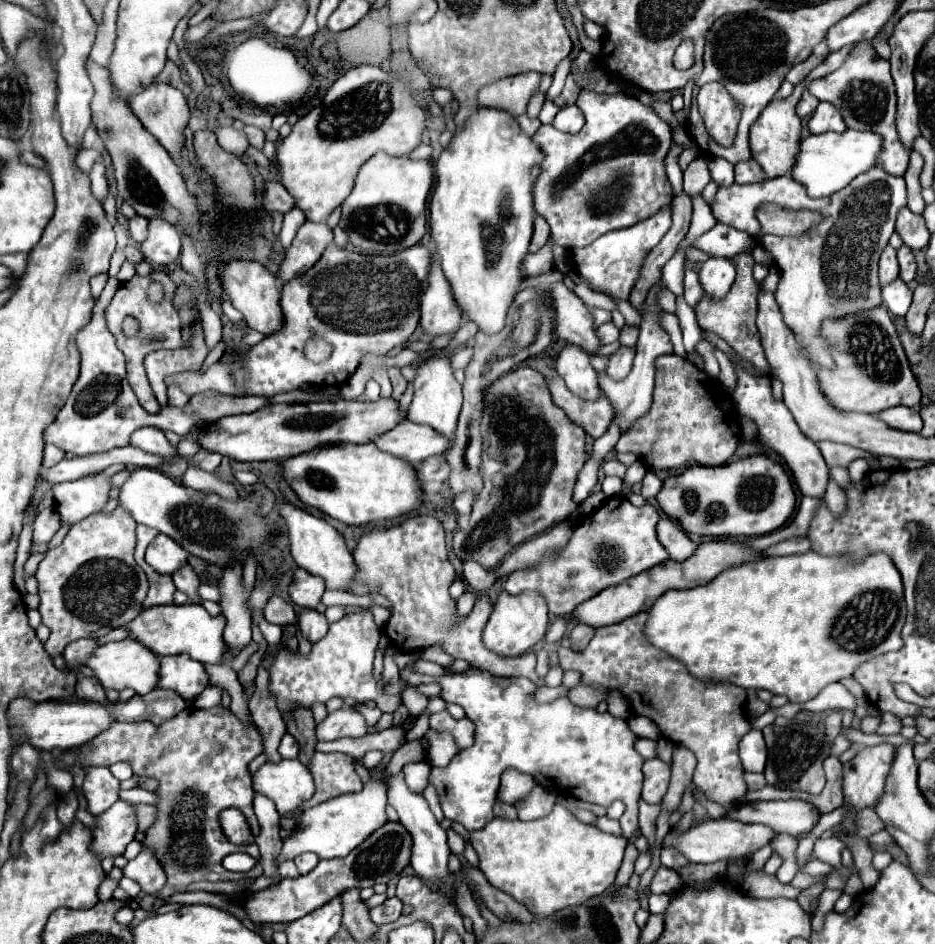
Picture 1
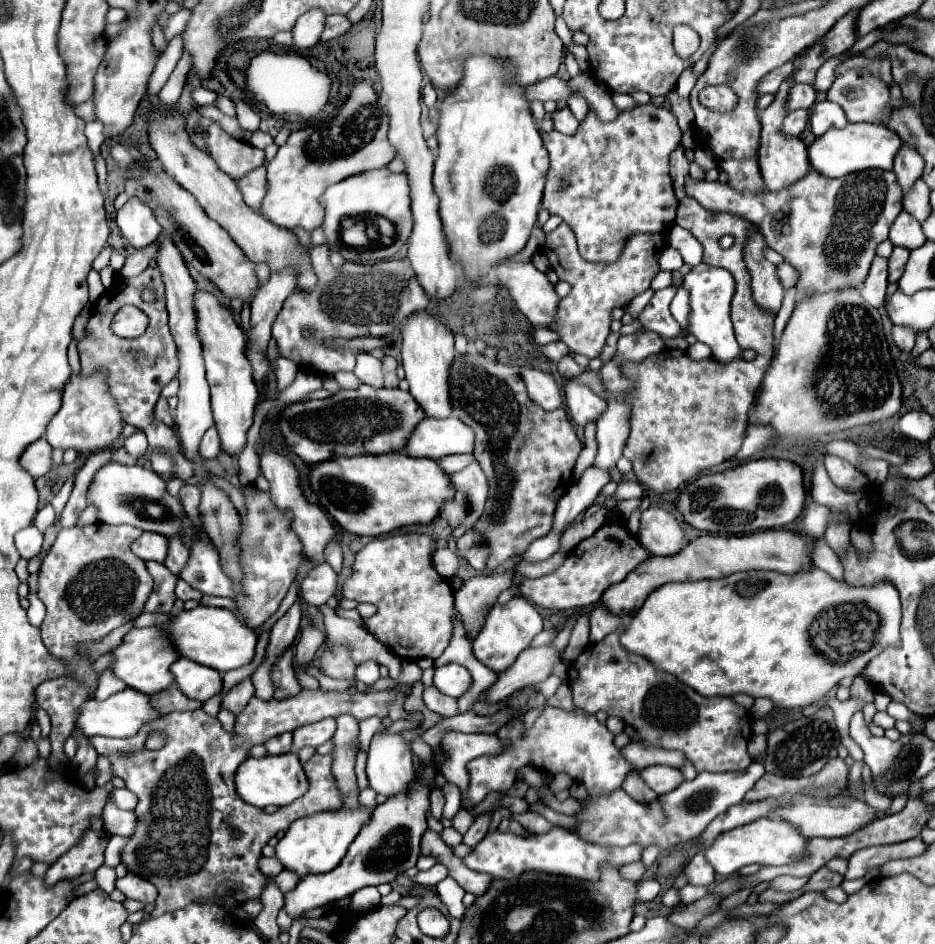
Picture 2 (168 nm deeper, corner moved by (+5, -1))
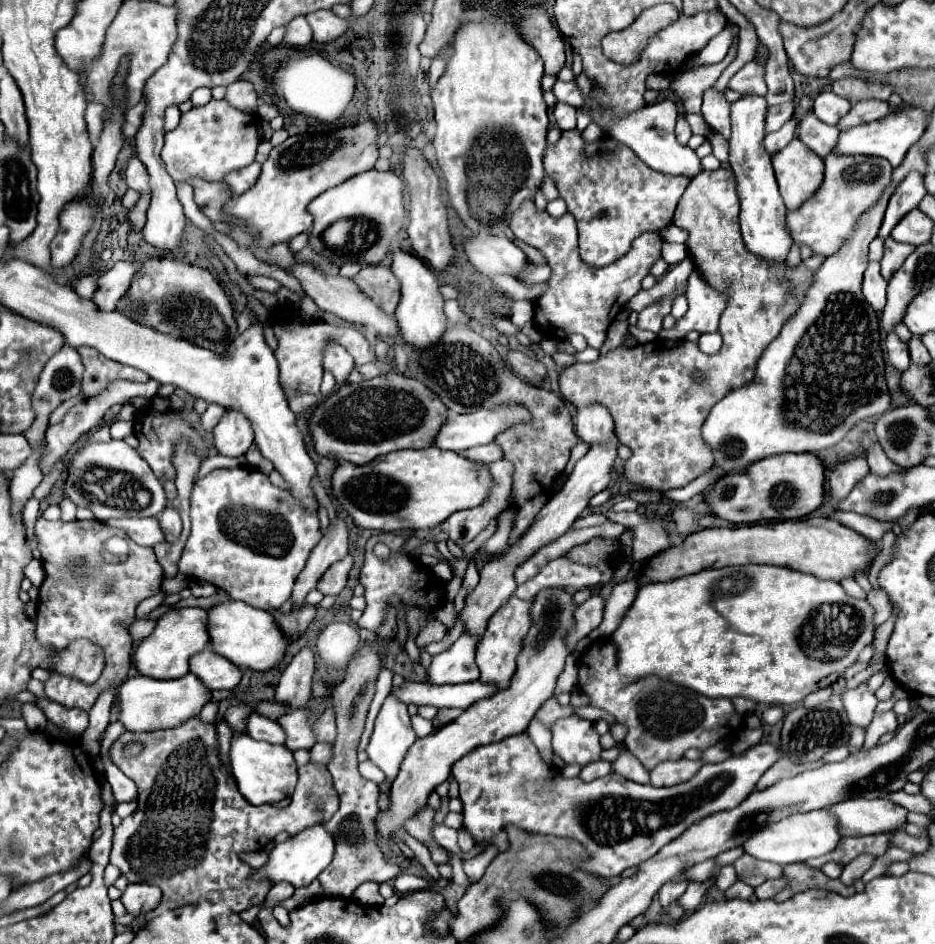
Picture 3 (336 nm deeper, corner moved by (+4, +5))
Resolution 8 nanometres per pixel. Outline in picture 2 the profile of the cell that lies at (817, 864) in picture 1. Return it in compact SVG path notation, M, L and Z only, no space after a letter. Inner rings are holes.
M778 877L772 881L772 887L778 891L796 891L800 889L808 879L806 877Z

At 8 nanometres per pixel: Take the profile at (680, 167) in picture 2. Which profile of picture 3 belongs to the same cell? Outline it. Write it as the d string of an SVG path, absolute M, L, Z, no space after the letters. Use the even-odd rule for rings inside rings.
M681 113L681 117L677 119L677 127L675 127L675 135L677 135L677 141L687 145L689 137L691 137L691 129L689 129L689 123L685 119L685 113Z

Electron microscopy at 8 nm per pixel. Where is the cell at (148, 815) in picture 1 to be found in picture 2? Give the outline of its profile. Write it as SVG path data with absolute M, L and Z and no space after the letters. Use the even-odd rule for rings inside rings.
M106 803L102 819L104 819L104 829L110 831L112 835L124 835L124 837L134 835L136 813L124 811L124 809L118 809L118 807Z

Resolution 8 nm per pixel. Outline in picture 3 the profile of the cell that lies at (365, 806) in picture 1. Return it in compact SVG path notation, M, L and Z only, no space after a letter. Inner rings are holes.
M313 825L313 827L303 829L295 837L289 837L285 843L275 845L269 853L269 861L263 867L255 869L253 879L255 881L265 879L271 885L285 881L285 883L291 883L295 889L297 887L307 887L331 863L333 853L335 853L335 843L333 843L331 835L325 831L323 825Z

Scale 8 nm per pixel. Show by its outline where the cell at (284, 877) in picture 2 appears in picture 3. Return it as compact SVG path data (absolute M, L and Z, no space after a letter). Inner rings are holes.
M279 883L279 885L273 885L271 887L271 891L267 893L267 897L265 897L265 901L263 901L263 907L269 907L269 909L273 909L273 907L277 907L283 899L287 899L287 897L291 897L293 895L293 887L289 887L287 883Z

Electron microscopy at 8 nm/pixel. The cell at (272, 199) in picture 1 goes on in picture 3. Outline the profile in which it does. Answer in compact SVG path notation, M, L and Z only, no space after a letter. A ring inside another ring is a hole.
M255 161L255 163L251 163L245 169L239 169L239 171L233 171L229 175L225 175L223 181L229 185L233 195L241 195L241 193L245 193L257 181L259 173L261 173L261 163Z

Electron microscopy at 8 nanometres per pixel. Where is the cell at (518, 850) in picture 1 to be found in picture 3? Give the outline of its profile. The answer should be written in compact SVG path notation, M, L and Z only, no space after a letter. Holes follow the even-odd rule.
M487 847L483 853L475 855L473 859L467 859L463 863L463 869L465 869L465 875L467 879L473 883L473 881L479 881L487 869L487 865L493 861L493 857L499 853L497 847Z

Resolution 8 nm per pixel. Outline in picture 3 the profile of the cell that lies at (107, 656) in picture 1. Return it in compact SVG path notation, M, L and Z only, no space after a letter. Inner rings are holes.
M185 607L185 609L171 609L165 613L155 631L139 643L133 651L133 663L141 675L155 677L155 679L177 679L189 673L189 657L209 647L209 633L207 633L207 611L201 607Z

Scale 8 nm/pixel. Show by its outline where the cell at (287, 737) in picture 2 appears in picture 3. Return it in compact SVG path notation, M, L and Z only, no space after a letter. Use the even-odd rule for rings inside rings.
M251 711L247 721L245 721L245 731L249 737L259 739L259 741L269 741L269 743L285 743L285 733L281 727L277 727L275 721L267 719L265 715L259 715L257 711Z

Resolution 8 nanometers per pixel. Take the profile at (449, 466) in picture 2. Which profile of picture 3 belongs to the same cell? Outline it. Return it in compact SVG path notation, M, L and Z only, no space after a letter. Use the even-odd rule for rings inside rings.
M489 443L489 445L483 445L483 447L471 447L469 451L463 453L467 459L473 459L473 461L481 461L481 463L493 463L493 461L499 461L503 457L503 449L497 445L497 443Z

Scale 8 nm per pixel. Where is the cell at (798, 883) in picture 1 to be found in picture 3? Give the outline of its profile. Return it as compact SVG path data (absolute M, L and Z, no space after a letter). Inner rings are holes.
M737 881L737 883L731 885L723 895L725 895L725 899L749 899L749 897L753 895L753 887Z

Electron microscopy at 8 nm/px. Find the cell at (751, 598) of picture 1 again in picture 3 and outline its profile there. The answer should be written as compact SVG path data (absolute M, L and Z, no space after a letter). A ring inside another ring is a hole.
M739 565L739 567L723 567L723 569L705 569L687 577L679 577L673 581L657 581L657 583L645 583L639 587L639 593L621 619L619 627L611 633L611 641L617 647L617 665L615 665L615 675L619 683L631 685L633 681L639 681L649 675L659 675L663 681L671 681L675 685L681 685L685 689L691 689L699 695L705 697L745 697L761 705L795 705L801 703L809 693L833 685L843 671L857 661L857 655L861 649L873 641L873 609L869 609L867 601L859 601L849 597L839 583L833 581L821 581L813 575L805 575L801 571L793 571L789 567L773 567L773 565Z

